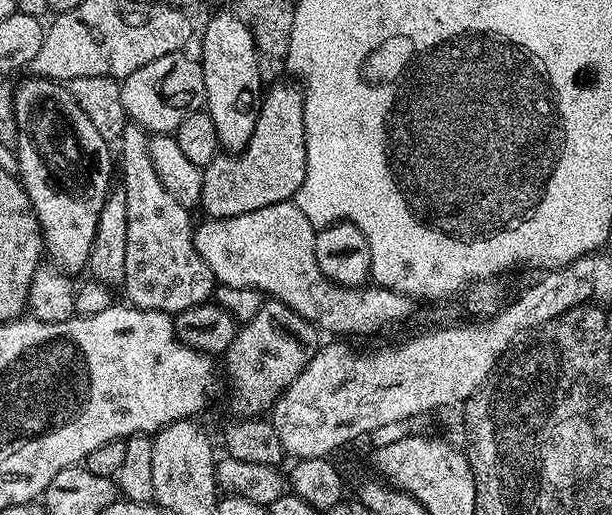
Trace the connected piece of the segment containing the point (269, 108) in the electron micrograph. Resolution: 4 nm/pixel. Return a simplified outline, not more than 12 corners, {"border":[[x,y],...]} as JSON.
{"border":[[296,81],[264,91],[247,148],[201,175],[230,218],[296,199],[307,172]]}

